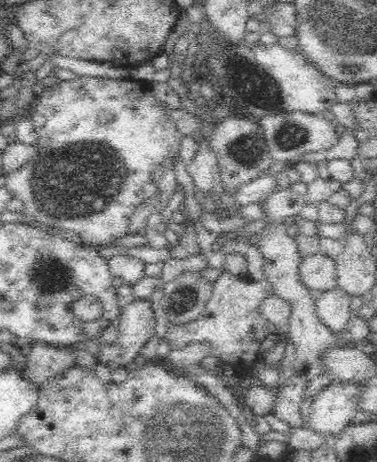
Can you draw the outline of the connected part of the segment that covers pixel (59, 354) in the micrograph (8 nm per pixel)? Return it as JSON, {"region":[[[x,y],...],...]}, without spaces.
{"region":[[[45,343],[31,345],[26,363],[20,369],[21,376],[32,385],[43,386],[48,381],[56,381],[67,369],[75,365],[76,351],[55,348]]]}

